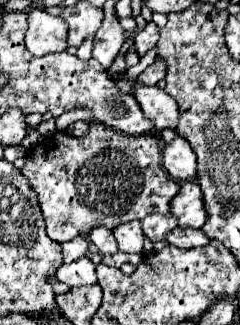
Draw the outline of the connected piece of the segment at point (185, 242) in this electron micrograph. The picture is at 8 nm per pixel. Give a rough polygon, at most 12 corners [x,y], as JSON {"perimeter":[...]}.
{"perimeter":[[176,227],[166,237],[180,249],[208,245],[202,229]]}

